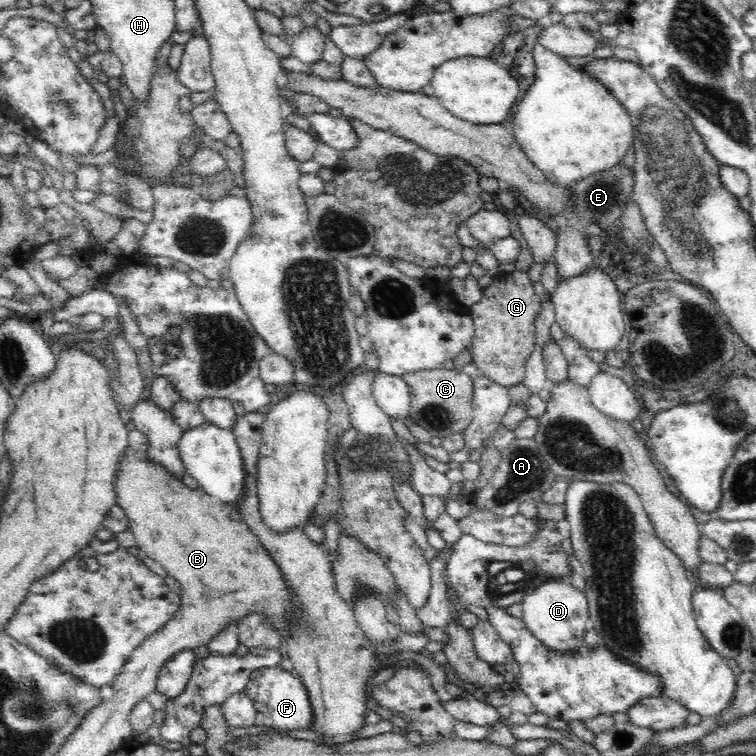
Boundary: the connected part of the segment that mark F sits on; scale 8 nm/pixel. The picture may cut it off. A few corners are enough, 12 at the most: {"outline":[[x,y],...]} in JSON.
{"outline":[[258,668],[243,688],[255,725],[306,730],[314,713],[298,675]]}

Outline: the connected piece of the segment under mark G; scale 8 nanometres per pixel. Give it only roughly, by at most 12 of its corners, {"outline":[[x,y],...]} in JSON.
{"outline":[[497,274],[469,308],[471,363],[509,389],[535,347],[539,288]]}

